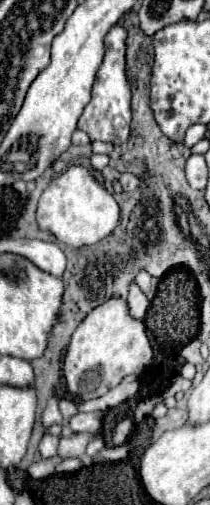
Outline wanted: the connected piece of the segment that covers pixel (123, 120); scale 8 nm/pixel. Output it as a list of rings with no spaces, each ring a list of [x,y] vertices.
[[[119,24],[107,32],[105,58],[95,76],[95,86],[91,90],[93,96],[77,122],[77,128],[87,132],[91,140],[109,142],[113,146],[119,146],[129,138],[129,124],[131,124],[131,86],[125,74],[125,38],[127,30]]]

